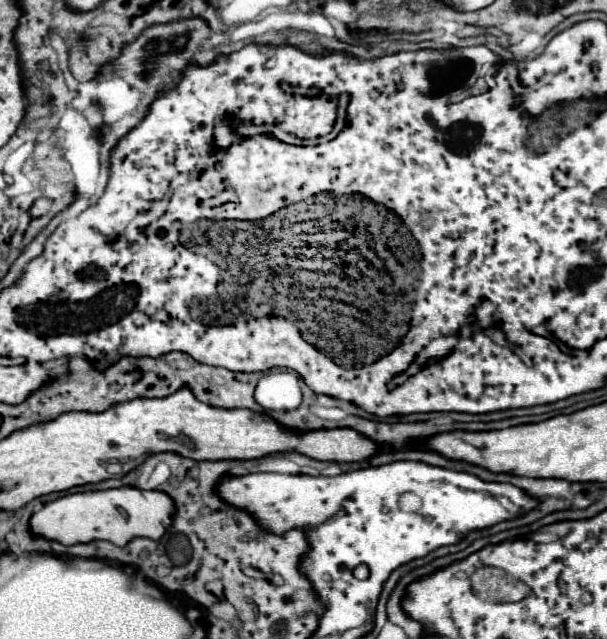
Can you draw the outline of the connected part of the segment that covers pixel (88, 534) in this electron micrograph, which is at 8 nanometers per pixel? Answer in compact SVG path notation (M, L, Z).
M123 486L105 492L67 494L55 502L49 502L41 512L33 514L31 530L37 536L57 540L65 546L93 540L109 540L115 546L125 546L131 538L137 536L159 540L165 534L167 526L171 526L173 512L175 504L167 494Z

